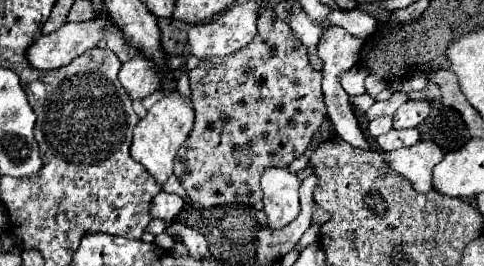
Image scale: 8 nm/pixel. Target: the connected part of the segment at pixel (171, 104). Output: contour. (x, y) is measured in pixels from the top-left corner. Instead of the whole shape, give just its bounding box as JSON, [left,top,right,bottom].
[130,91,194,187]

